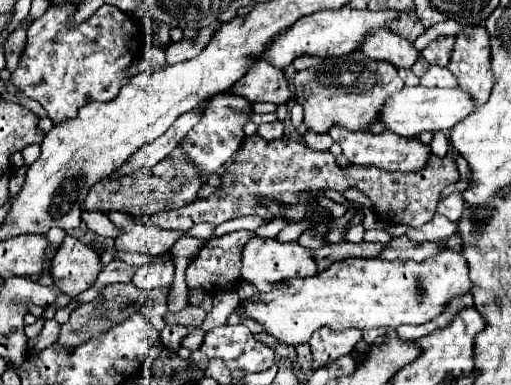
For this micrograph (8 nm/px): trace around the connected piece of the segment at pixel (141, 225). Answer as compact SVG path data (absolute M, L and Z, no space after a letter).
M108 213L108 219L122 231L114 241L114 249L108 253L102 253L102 265L112 261L114 251L132 251L132 253L146 253L146 255L162 255L172 249L172 245L184 237L186 233L162 229L156 225L148 225L138 219L130 219L126 213Z

